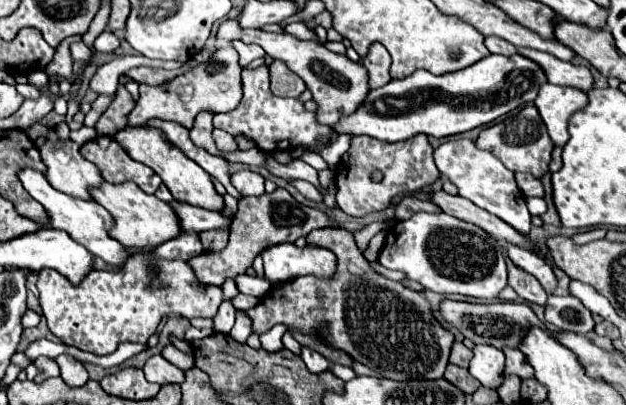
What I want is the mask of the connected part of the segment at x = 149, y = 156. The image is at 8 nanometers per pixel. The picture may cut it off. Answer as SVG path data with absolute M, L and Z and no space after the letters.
M125 127L123 131L119 131L115 135L115 139L125 147L125 151L135 161L145 163L147 167L151 167L161 177L161 181L167 185L167 189L171 191L175 201L189 203L189 205L203 207L203 209L211 209L211 211L223 211L225 209L225 201L215 191L211 175L203 167L199 167L193 159L187 159L187 155L183 155L173 143L167 143L167 139L163 139L161 131L153 131L151 127Z

